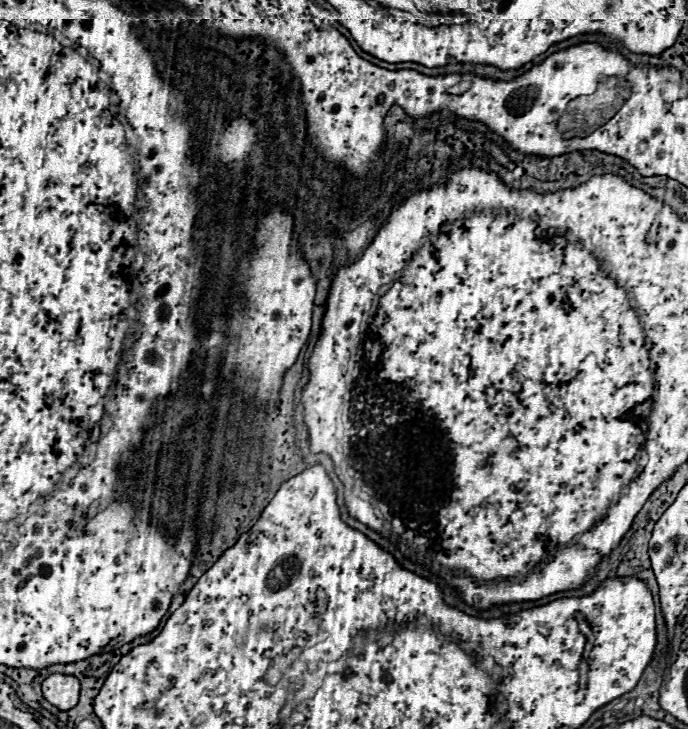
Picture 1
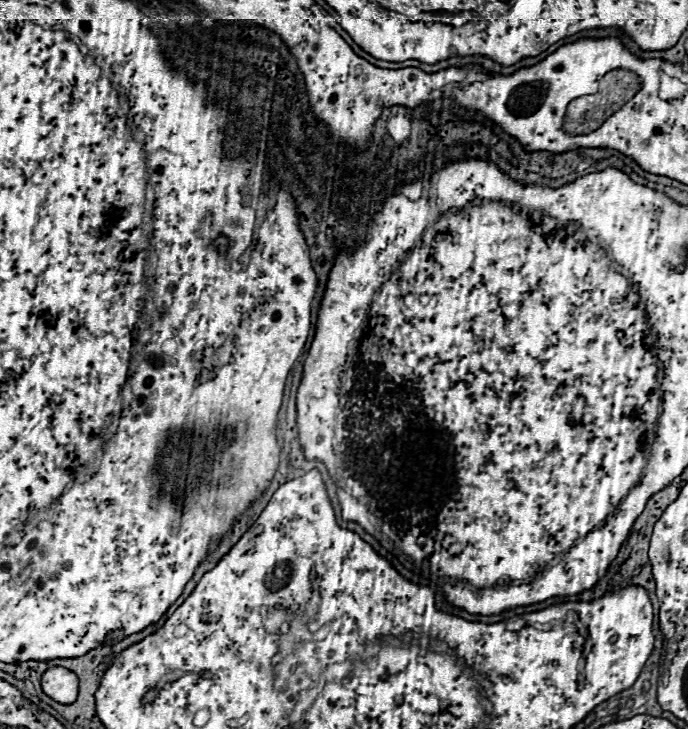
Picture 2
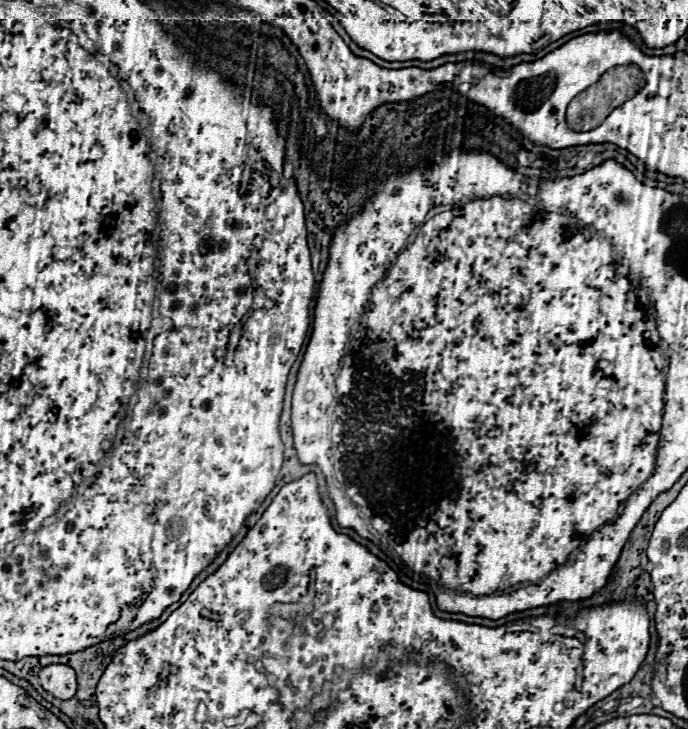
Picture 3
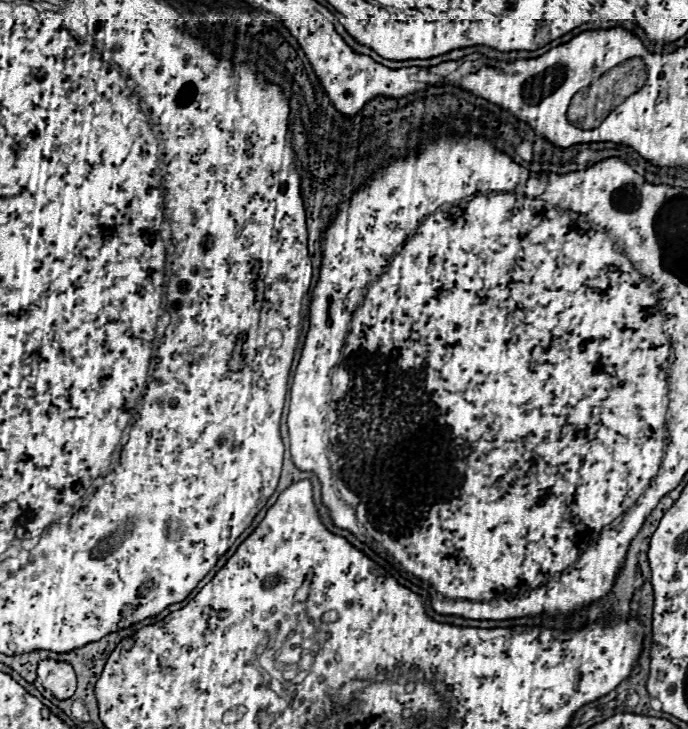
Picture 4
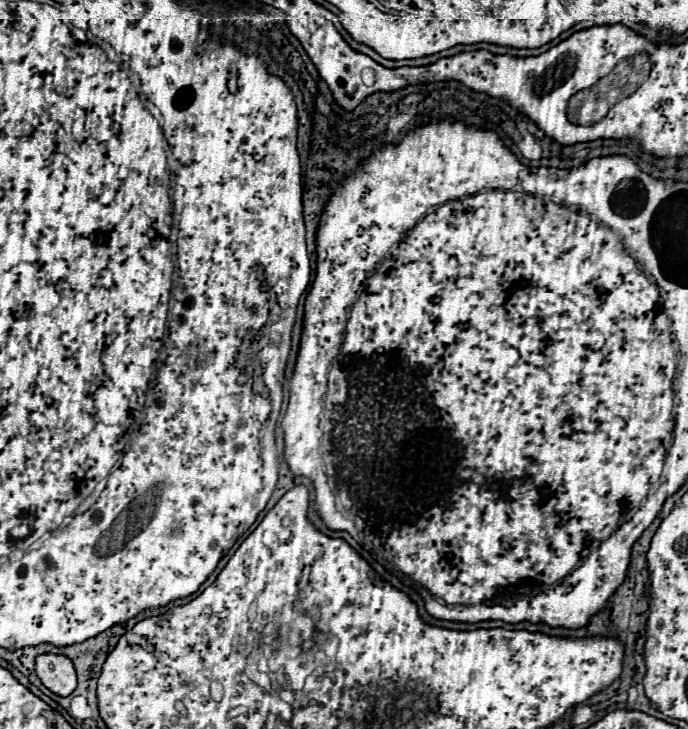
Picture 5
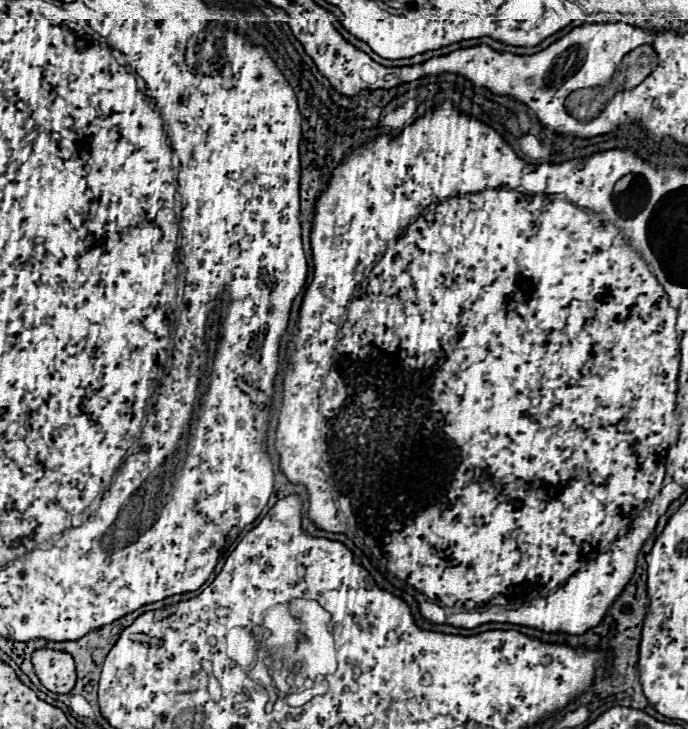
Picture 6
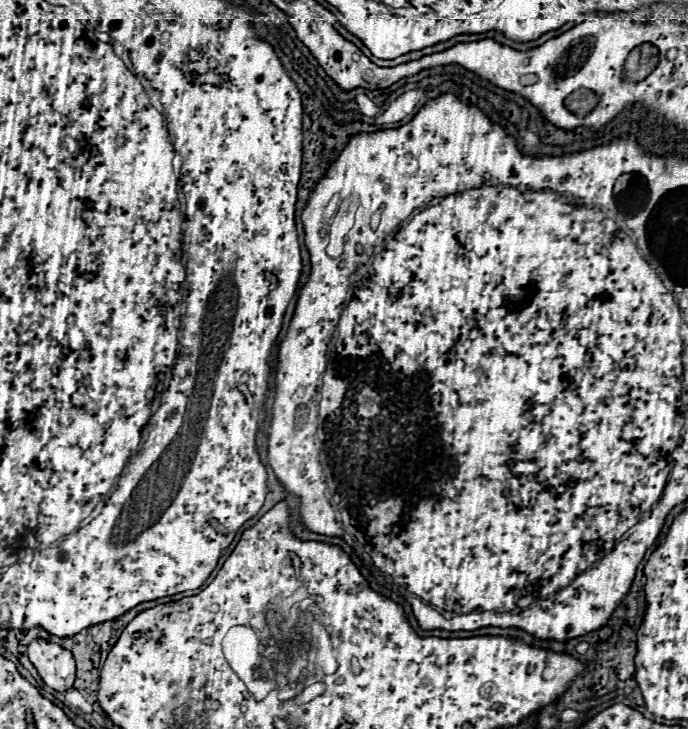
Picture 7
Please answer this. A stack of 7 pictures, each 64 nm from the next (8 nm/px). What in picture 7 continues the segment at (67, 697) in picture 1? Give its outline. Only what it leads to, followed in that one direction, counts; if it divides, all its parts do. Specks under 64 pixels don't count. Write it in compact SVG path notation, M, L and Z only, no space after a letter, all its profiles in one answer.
M34 640L28 646L28 656L46 686L54 688L56 692L66 692L72 688L76 678L72 652L44 640Z

